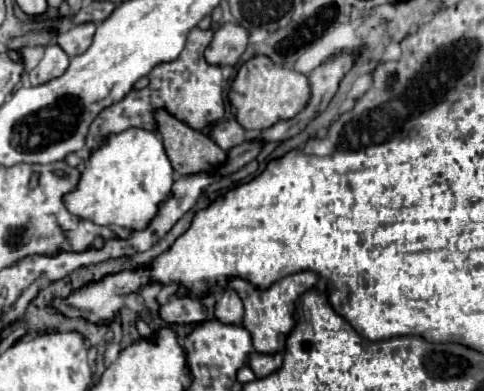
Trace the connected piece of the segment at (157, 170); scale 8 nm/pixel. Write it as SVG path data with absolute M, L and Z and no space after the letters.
M129 128L111 134L107 144L91 154L77 188L65 196L65 206L71 214L99 226L143 230L157 216L159 204L169 196L173 182L173 168L161 136L143 128Z

